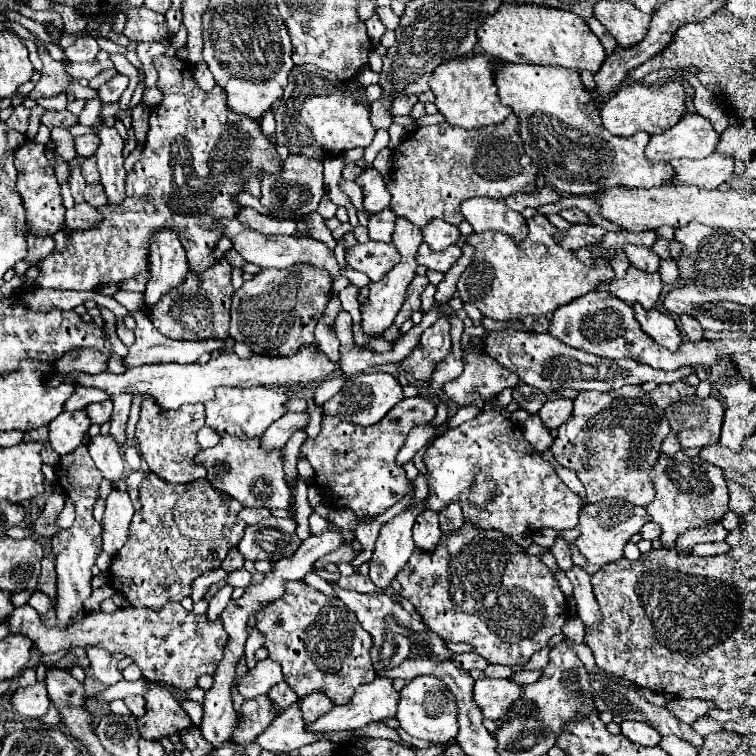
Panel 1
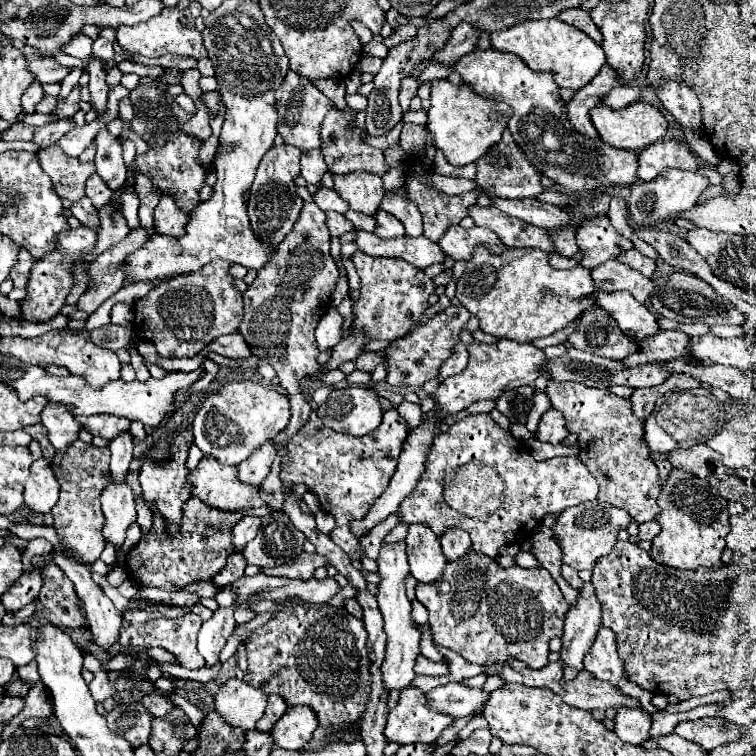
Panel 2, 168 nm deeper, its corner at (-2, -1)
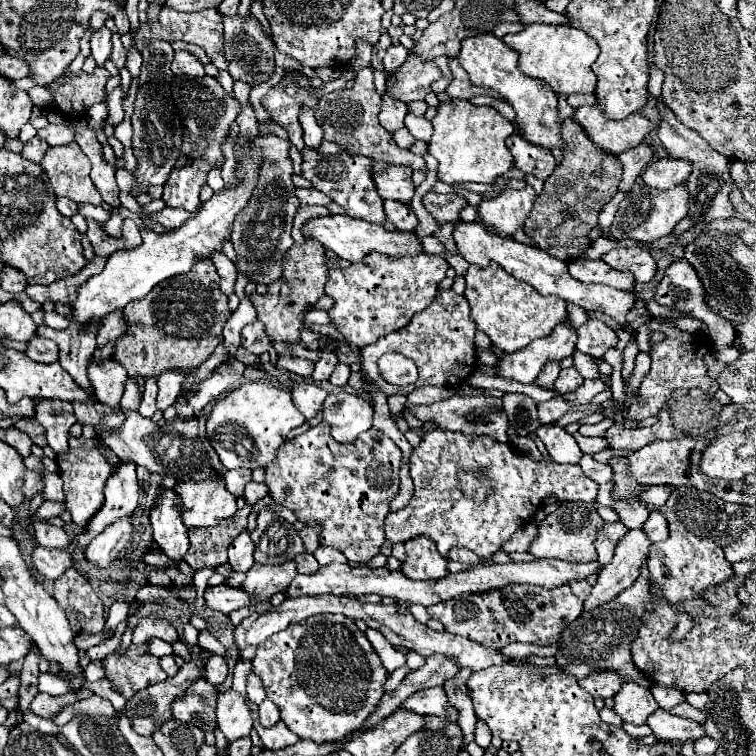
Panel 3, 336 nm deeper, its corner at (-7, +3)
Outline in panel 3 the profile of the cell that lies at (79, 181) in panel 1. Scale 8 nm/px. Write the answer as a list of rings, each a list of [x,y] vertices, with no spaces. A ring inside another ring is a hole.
[[[88,218],[86,222],[88,222],[86,236],[88,236],[88,240],[90,240],[92,246],[94,246],[94,252],[100,254],[100,256],[110,256],[112,252],[122,250],[124,246],[126,246],[126,248],[136,248],[136,246],[138,246],[136,238],[132,238],[132,236],[130,236],[130,238],[126,238],[126,236],[122,236],[122,238],[108,236],[94,218]]]

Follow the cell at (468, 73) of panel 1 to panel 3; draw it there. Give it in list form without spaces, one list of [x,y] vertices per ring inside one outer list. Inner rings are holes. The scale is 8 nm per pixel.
[[[458,98],[440,102],[440,106],[436,110],[438,112],[432,118],[434,134],[432,134],[432,140],[428,142],[428,154],[432,154],[438,160],[438,180],[442,180],[446,184],[456,184],[456,182],[490,184],[512,166],[512,156],[510,156],[504,140],[508,138],[508,134],[514,134],[516,128],[498,110],[494,110],[490,106],[474,106],[470,100],[458,100]]]

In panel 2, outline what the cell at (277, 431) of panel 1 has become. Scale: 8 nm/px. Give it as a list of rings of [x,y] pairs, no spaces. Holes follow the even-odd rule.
[[[267,442],[237,466],[241,482],[259,486],[267,478],[273,460],[275,460],[275,448],[273,448],[273,442]]]

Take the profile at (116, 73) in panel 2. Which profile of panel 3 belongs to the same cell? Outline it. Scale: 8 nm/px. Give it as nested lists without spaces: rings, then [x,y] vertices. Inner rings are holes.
[[[118,34],[112,36],[112,56],[110,56],[110,60],[114,62],[114,66],[116,66],[118,70],[122,70],[122,68],[126,66],[126,50],[124,50]]]

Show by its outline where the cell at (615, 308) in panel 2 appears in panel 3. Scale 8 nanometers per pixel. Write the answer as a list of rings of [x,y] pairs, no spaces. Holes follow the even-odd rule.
[[[458,220],[456,228],[454,228],[454,242],[458,246],[458,252],[466,258],[466,262],[476,264],[476,266],[488,266],[488,262],[498,262],[506,272],[510,272],[512,276],[526,280],[528,284],[532,284],[538,294],[542,296],[558,296],[562,300],[568,300],[584,310],[600,310],[612,318],[616,318],[620,324],[624,324],[626,314],[632,310],[634,302],[636,302],[636,294],[628,292],[628,290],[616,290],[616,288],[608,288],[608,286],[598,286],[598,284],[584,284],[580,280],[574,280],[568,270],[566,270],[566,262],[548,256],[548,252],[532,248],[528,244],[520,244],[514,238],[502,238],[496,234],[490,234],[484,224],[480,222],[464,222]]]

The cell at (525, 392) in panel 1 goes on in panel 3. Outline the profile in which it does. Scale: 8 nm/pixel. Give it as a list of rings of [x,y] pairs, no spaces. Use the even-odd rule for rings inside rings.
[[[506,392],[502,396],[504,400],[504,410],[508,414],[508,434],[518,434],[518,436],[528,436],[540,426],[538,418],[538,408],[536,402],[526,396],[526,394],[510,394]]]

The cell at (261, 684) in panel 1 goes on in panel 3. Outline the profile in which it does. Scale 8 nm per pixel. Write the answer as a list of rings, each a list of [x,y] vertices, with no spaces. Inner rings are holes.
[[[232,688],[218,694],[216,718],[218,718],[218,728],[222,730],[228,742],[234,742],[242,736],[250,736],[254,728],[252,710],[248,706],[246,696],[242,696],[240,692],[234,692]]]

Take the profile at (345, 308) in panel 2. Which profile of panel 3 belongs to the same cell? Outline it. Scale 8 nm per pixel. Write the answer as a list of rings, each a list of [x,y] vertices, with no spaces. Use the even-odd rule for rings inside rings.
[[[311,310],[306,315],[306,318],[304,320],[304,326],[312,326],[314,325],[323,325],[323,324],[329,324],[330,318],[326,311],[324,310]]]

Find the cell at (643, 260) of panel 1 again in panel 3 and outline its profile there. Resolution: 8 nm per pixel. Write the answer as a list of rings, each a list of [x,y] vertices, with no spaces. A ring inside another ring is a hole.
[[[614,248],[602,254],[602,260],[616,270],[630,270],[636,282],[650,282],[656,274],[656,260],[644,248]]]

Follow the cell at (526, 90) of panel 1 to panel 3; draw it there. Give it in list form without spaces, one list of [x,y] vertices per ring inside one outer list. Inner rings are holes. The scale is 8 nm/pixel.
[[[484,34],[484,36],[474,36],[474,38],[464,40],[456,58],[458,58],[460,66],[468,72],[470,82],[474,86],[498,92],[514,108],[516,130],[518,130],[520,138],[524,138],[530,144],[542,146],[546,150],[552,150],[552,148],[564,150],[562,122],[560,122],[560,116],[558,116],[558,96],[556,96],[556,92],[546,82],[522,74],[520,68],[518,68],[518,54],[512,48],[508,48],[494,34]]]

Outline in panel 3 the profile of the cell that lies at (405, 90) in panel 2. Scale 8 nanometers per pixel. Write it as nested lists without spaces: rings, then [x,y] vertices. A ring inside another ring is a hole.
[[[392,44],[388,48],[388,54],[384,56],[384,68],[390,70],[390,72],[396,72],[406,58],[408,58],[408,50],[402,44],[398,44],[398,46]]]

